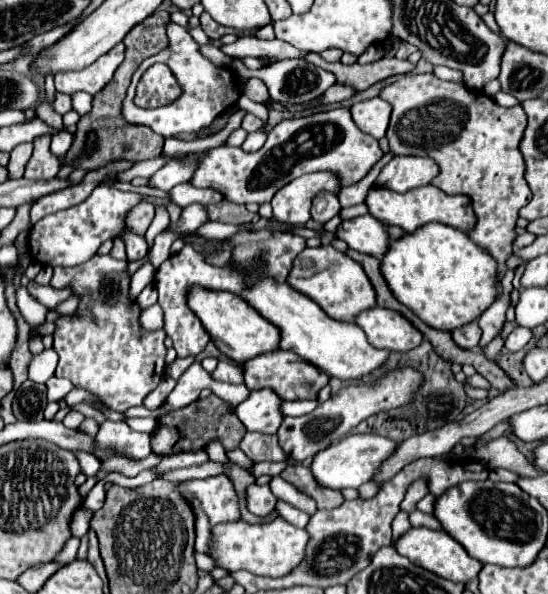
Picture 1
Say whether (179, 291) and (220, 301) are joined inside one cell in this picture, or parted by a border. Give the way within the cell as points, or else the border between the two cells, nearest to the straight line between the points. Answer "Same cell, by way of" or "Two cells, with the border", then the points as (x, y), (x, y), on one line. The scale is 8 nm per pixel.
Two cells, with the border (205, 326), (198, 319), (195, 312), (189, 308), (189, 292), (195, 286), (198, 286), (207, 290), (229, 291), (237, 294)

